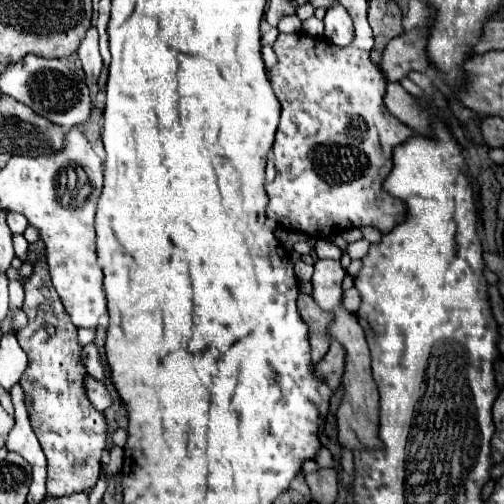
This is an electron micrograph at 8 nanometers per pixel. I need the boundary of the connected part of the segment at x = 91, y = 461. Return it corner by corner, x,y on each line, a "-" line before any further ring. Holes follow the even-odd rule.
45,261
33,263
33,273
25,281
27,325
15,333
21,349
27,353
29,365
21,377
21,385
27,397
31,397
29,419
33,431
47,457
47,495
71,495
75,491
89,491
101,473
101,453
105,449
107,423
101,411
91,407
83,377
87,375
83,361
79,359
77,327
65,313
57,291
49,281
-
45,325
53,325
55,333
49,335

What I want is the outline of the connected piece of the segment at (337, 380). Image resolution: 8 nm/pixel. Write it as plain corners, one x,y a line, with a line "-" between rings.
333,341
327,355
315,365
315,373
323,377
327,385
335,391
341,385
343,371
345,371
345,351
337,341

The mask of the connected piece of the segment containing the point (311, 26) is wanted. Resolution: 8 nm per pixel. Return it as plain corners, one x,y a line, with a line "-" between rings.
317,17
303,21
303,33
311,35
311,37
323,37
323,21
319,21

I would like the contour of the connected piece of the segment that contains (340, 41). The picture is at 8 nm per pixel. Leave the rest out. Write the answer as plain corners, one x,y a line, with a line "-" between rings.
333,5
327,9
327,15
325,15
325,37
337,45
337,47
347,47
355,33
353,33
353,23
351,23
351,17
349,13
341,7
341,5

